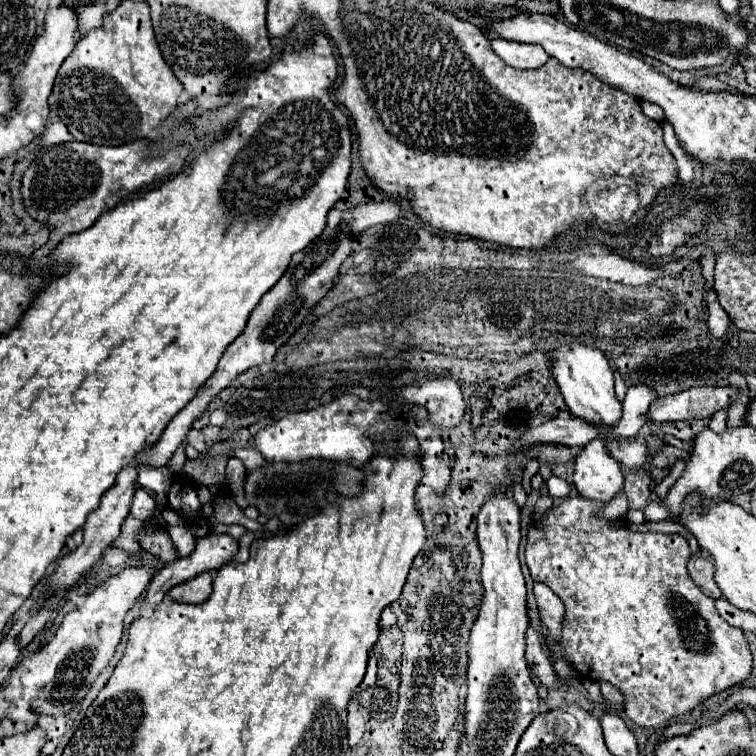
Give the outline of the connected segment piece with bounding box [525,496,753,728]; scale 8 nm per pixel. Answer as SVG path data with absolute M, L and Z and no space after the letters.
M581 496L575 498L565 498L565 502L557 508L553 508L535 528L529 528L527 532L527 546L525 546L525 562L529 566L531 578L535 582L543 582L547 584L565 604L565 620L563 620L563 634L561 634L561 646L565 648L565 660L571 662L575 666L575 670L583 676L583 678L591 678L595 682L607 680L611 682L617 690L621 690L621 694L625 696L625 714L643 728L663 728L667 726L667 722L671 722L677 716L689 714L695 708L699 708L703 704L703 700L707 700L713 694L719 694L723 690L729 690L733 686L739 686L741 682L747 680L747 676L751 674L753 662L751 662L751 652L749 652L749 644L745 640L743 630L727 624L717 608L715 608L715 600L705 596L689 578L687 574L687 560L691 556L689 544L683 536L679 534L641 534L641 532L633 532L627 530L623 526L611 526L607 520L599 520L595 518L595 512L601 510L603 504L595 502L595 500L583 500Z

